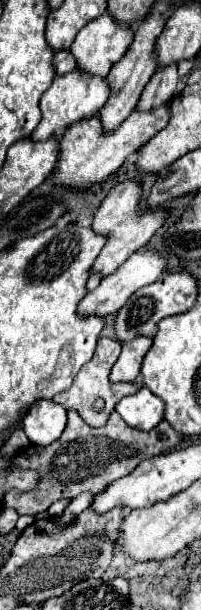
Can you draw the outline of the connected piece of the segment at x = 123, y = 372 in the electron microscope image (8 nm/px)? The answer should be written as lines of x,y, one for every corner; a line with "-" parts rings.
135,337
133,341
125,341
123,343
123,351
117,359
117,363
113,365
111,371
111,381
137,381
139,373
141,373
141,363
145,353
151,349
151,337

